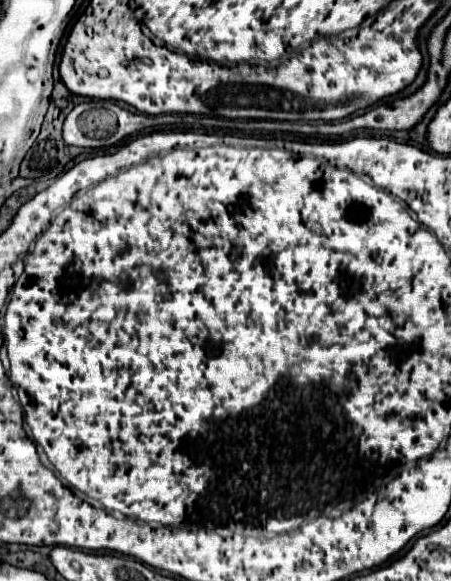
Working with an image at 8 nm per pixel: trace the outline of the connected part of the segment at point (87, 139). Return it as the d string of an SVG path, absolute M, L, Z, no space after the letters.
M84 101L78 103L70 115L64 121L64 141L68 145L76 145L76 147L100 149L110 147L121 142L129 135L138 133L142 127L146 127L146 117L142 113L134 113L128 109L120 107L120 105L111 103L110 101Z

